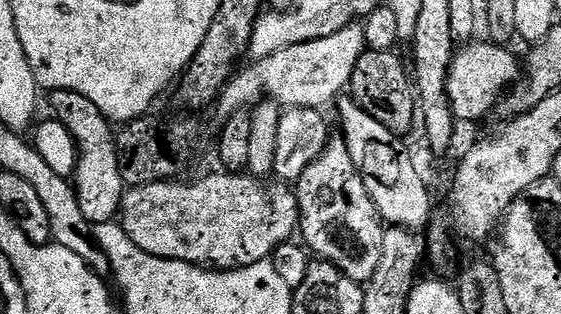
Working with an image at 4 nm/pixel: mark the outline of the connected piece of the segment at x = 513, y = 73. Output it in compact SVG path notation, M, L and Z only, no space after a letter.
M468 42L455 49L451 64L448 67L448 101L452 115L457 121L480 120L491 108L499 105L503 95L520 79L522 60L518 55L507 52L503 43Z

